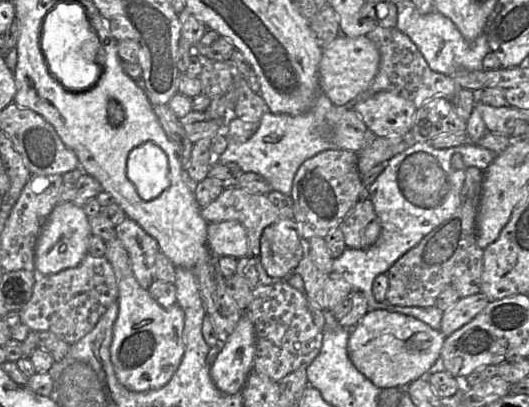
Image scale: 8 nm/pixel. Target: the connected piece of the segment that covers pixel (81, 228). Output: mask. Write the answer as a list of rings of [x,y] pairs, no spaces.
[[[74,202],[59,203],[45,221],[36,244],[35,268],[38,275],[56,274],[78,266],[88,254],[88,241],[92,235],[89,216]]]

